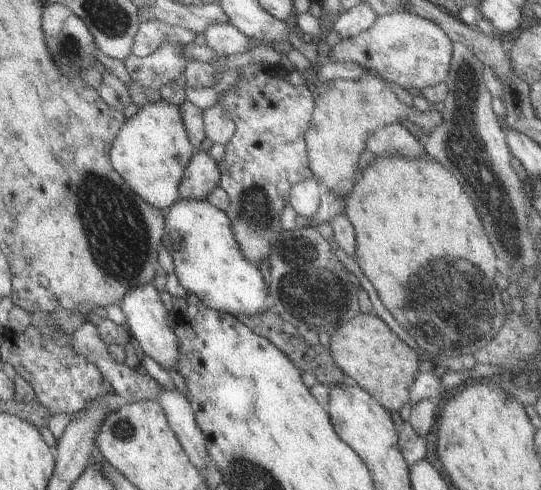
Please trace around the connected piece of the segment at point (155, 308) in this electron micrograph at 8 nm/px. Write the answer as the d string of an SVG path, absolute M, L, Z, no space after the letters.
M152 283L131 287L121 299L119 308L125 317L125 325L132 340L144 354L151 356L160 367L175 370L173 364L179 358L175 333L166 324L166 310L160 292Z

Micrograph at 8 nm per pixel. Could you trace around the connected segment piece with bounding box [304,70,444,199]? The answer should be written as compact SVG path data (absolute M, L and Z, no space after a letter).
M366 73L358 80L330 80L324 93L316 94L314 113L305 133L309 170L326 192L344 199L352 191L359 172L360 154L367 148L367 137L378 128L409 120L424 130L442 125L443 115L436 109L421 112L402 103L381 78Z

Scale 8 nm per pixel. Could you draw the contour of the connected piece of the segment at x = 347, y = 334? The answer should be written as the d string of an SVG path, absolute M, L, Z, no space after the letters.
M358 312L330 334L327 346L335 364L349 381L368 392L388 411L402 411L410 406L408 388L418 374L418 354L410 348L375 314Z

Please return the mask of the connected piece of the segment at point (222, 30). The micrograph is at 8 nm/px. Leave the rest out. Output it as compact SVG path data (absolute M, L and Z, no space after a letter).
M213 23L204 31L206 45L220 55L236 55L249 49L248 37L229 23Z

